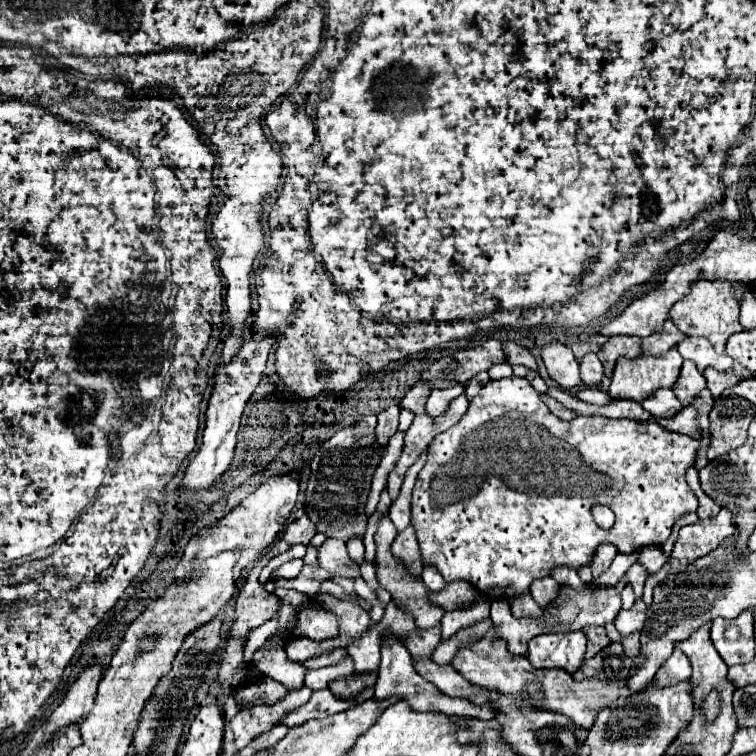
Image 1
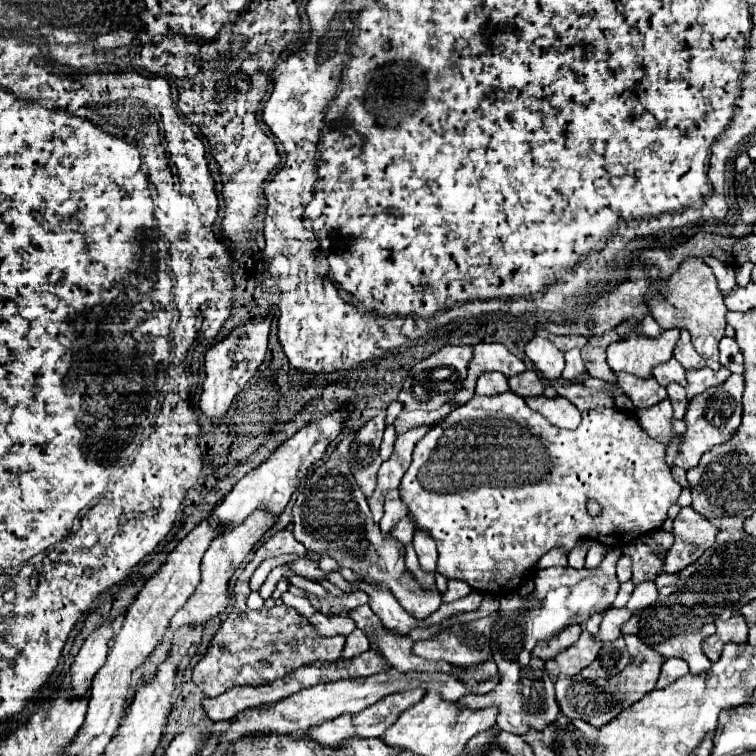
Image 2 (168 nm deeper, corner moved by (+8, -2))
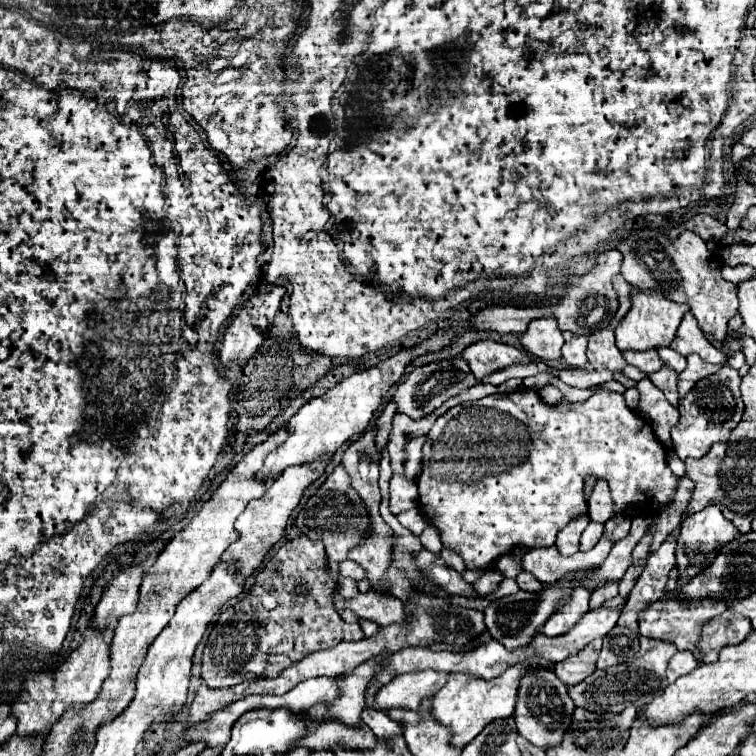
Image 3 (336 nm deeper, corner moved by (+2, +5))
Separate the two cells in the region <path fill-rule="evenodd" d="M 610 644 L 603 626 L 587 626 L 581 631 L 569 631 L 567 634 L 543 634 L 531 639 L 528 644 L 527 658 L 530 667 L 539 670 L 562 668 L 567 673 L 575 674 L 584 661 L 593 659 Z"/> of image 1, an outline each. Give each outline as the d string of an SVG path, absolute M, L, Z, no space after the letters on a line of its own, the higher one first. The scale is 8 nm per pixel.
M587 626L583 627L583 630L587 637L584 661L589 661L602 652L602 650L605 650L608 644L610 644L610 640L606 636L603 626Z
M584 630L567 634L543 634L531 639L527 658L530 667L539 670L562 668L575 674L584 664L587 637Z

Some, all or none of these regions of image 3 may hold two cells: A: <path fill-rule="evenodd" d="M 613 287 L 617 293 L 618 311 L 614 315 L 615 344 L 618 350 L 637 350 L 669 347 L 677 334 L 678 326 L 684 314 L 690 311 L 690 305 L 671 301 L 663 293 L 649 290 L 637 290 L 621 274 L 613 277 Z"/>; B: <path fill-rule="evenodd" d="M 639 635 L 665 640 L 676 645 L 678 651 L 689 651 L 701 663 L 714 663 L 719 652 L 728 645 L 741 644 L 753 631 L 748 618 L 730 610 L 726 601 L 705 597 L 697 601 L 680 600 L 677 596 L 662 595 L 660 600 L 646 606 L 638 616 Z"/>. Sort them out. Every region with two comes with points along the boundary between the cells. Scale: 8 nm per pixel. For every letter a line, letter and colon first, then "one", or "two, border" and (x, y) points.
A: two, border (635, 289), (630, 295), (629, 308), (614, 323)
B: two, border (729, 610), (727, 609), (714, 615), (700, 628), (697, 646), (700, 659)

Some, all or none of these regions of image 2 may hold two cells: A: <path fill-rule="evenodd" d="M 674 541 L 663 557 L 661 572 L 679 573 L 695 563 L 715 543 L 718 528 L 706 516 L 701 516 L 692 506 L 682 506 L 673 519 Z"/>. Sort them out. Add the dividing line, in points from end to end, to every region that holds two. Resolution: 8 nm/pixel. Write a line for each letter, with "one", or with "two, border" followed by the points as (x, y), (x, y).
A: one

